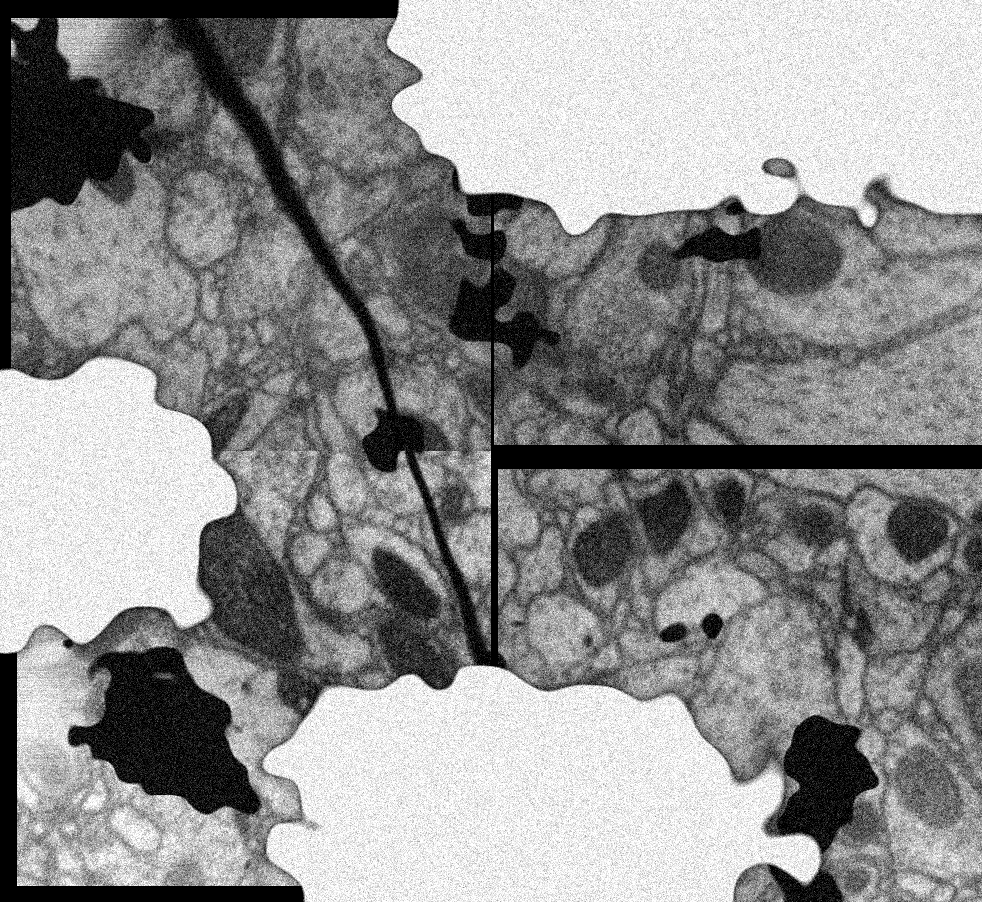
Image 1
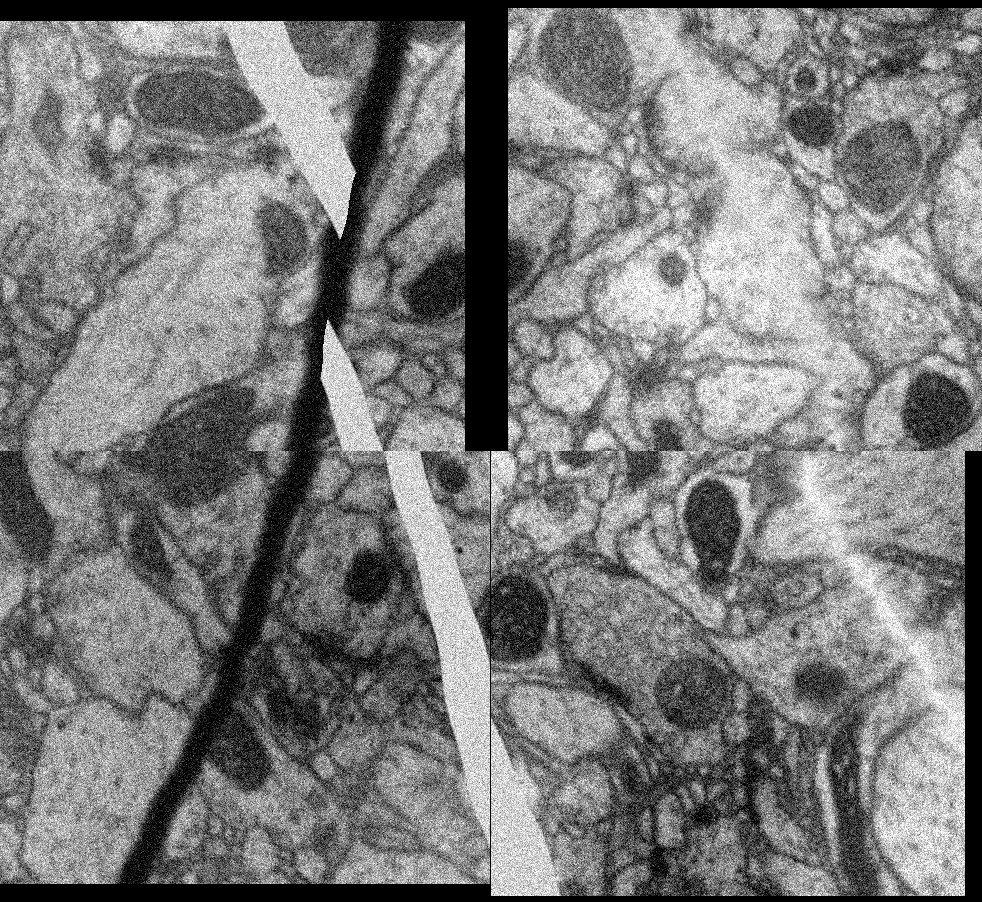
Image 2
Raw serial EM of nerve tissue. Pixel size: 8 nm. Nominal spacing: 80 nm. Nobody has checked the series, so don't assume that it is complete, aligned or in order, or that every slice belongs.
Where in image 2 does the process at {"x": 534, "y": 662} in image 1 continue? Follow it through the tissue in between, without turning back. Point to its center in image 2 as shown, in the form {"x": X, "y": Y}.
{"x": 530, "y": 335}

